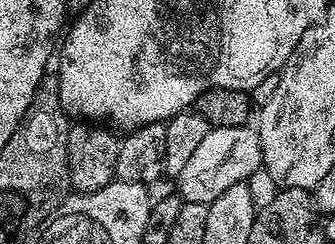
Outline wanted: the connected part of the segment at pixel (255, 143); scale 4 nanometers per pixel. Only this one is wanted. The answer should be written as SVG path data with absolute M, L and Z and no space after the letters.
M249 125L213 127L175 179L178 189L176 192L182 202L190 201L209 206L215 199L219 199L219 195L223 195L223 191L227 191L227 187L248 182L248 177L261 168L261 140L256 128Z

